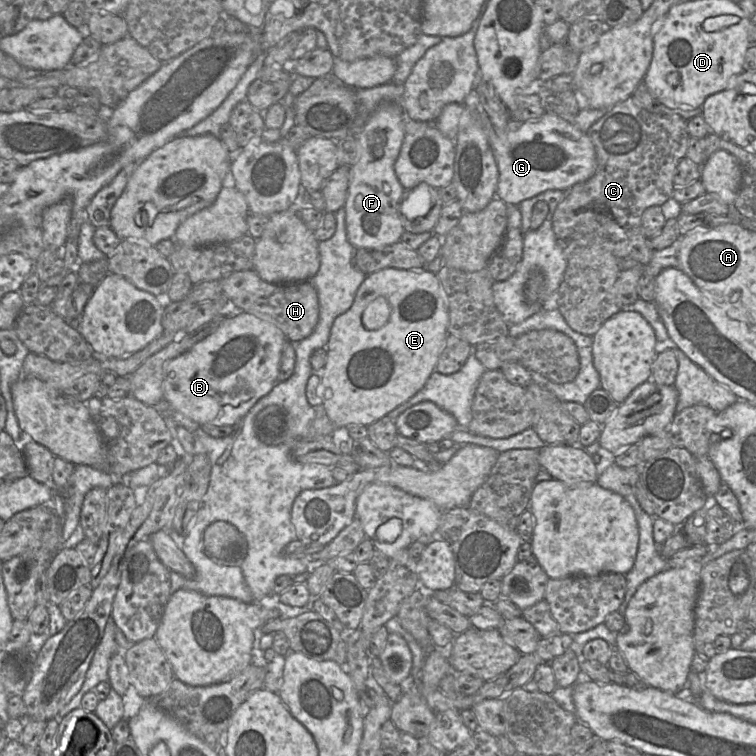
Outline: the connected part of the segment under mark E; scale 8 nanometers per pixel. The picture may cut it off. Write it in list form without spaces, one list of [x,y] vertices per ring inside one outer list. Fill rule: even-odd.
[[[384,268],[371,274],[367,274],[364,281],[359,286],[352,306],[343,314],[339,315],[333,322],[327,349],[327,362],[324,367],[322,379],[318,387],[318,395],[322,399],[324,410],[329,419],[336,428],[347,427],[348,425],[369,426],[386,416],[399,405],[403,404],[418,391],[420,391],[433,371],[436,371],[436,365],[445,348],[446,340],[449,336],[449,311],[447,301],[443,295],[441,283],[437,275],[426,270],[406,270],[399,268]],[[377,297],[385,297],[391,306],[391,314],[388,322],[378,330],[367,330],[362,323],[362,315],[366,307]]]

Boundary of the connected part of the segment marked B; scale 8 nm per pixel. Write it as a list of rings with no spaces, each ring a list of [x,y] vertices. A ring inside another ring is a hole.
[[[242,311],[228,316],[212,334],[166,363],[162,383],[164,402],[200,426],[234,426],[278,383],[282,351],[287,341],[278,326],[255,314]]]

